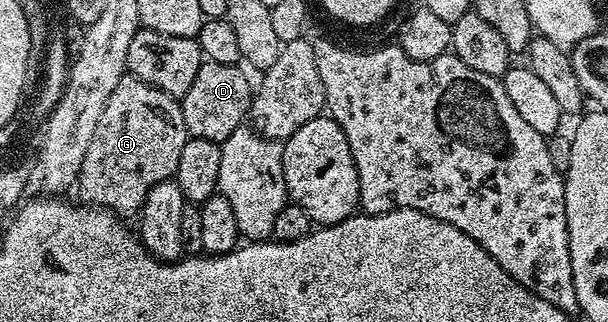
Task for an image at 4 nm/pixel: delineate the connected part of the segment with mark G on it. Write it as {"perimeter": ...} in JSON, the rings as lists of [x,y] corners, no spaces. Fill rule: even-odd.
{"perimeter":[[[125,75],[110,91],[98,127],[94,127],[94,139],[86,147],[78,182],[79,200],[117,215],[139,214],[148,192],[158,183],[175,178],[188,139],[181,102],[150,83],[142,83],[142,79]]]}

